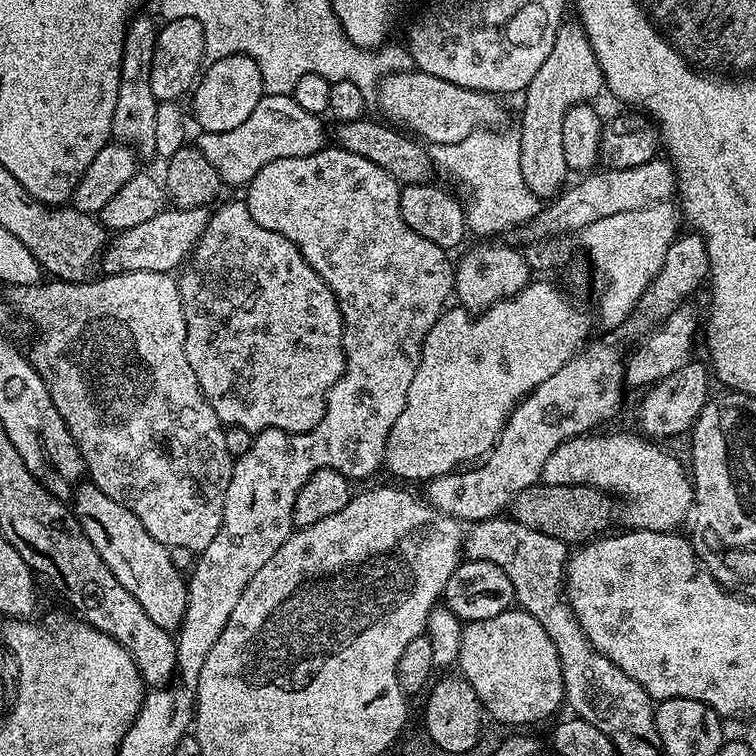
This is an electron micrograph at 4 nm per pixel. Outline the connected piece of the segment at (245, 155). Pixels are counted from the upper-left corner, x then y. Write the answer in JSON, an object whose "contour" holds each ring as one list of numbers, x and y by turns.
{"contour":[[265,94,250,113,246,122,239,123,234,130,222,133,201,131,198,147,206,158,210,158,210,166,218,170,221,181,225,185,248,185,270,162,278,158,306,158,310,154,318,154,329,143,330,132,324,129,319,115,302,110,291,95,269,96]]}

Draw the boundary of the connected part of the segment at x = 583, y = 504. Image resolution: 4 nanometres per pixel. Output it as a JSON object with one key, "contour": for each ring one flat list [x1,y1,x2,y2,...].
{"contour":[[539,482,518,494,510,505,511,519,567,544,580,544,601,535,612,518,611,495,584,484,550,486]]}

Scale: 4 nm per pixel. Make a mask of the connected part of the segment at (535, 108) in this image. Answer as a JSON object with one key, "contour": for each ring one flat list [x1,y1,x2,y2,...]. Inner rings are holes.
{"contour":[[568,18,561,24,554,38,554,47,546,62,542,62,538,74,530,78,530,86,524,89,524,109,520,112,520,165,522,178,535,196,552,198,565,187,564,179,570,176,566,166,566,153,562,147,562,118,576,104,595,101,600,88,605,87,604,75,598,66,594,46,580,25,579,19]]}

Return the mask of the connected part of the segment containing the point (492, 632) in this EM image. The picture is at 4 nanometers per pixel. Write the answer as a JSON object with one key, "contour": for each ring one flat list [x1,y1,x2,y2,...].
{"contour":[[513,606,502,614,494,614,494,618,467,621,463,630,458,672,474,689,485,713,491,719,493,716,504,724,532,724,535,720,544,720,554,715,560,704,562,708,565,703,564,682,558,650,550,634,542,630,542,626,530,613,519,606]]}

